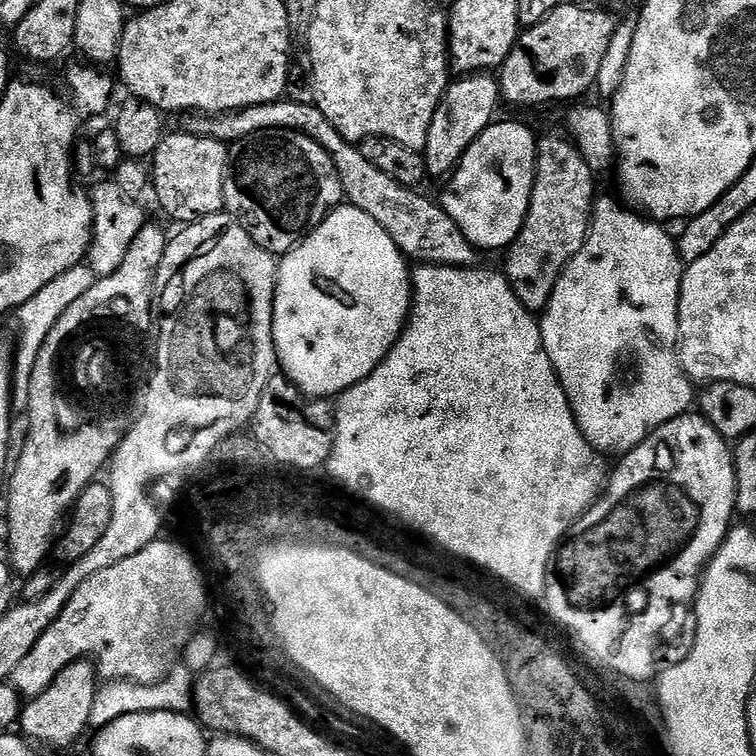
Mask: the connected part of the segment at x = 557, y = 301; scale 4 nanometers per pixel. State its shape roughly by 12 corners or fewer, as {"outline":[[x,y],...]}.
{"outline":[[619,199],[539,317],[581,434],[616,458],[685,415],[684,268]]}

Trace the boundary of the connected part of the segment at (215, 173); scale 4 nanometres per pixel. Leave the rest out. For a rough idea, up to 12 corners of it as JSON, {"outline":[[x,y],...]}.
{"outline":[[169,131],[150,188],[180,226],[225,211],[229,145]]}

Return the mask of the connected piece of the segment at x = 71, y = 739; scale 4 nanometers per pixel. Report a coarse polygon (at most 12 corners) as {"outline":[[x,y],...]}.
{"outline":[[75,660],[21,707],[19,731],[70,747],[89,731],[98,673]]}

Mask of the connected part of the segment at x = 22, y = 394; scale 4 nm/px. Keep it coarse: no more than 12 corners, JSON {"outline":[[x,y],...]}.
{"outline":[[87,263],[58,274],[18,309],[14,404],[28,407],[30,374],[58,318],[94,286]]}

